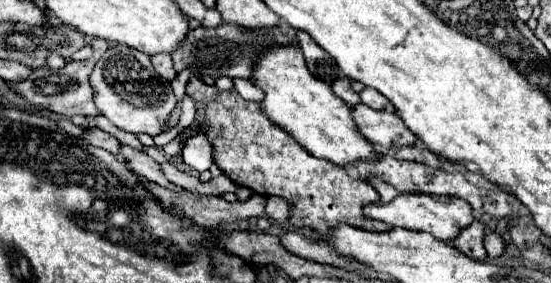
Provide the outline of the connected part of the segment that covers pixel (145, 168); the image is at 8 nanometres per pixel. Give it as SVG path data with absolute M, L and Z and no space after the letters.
M121 145L119 153L131 163L131 167L133 167L135 173L139 173L139 175L143 175L143 177L147 177L147 179L151 179L151 181L155 181L159 185L165 185L165 187L171 185L165 179L165 175L159 171L159 163L155 159L151 159L147 153L143 153L139 149L133 149L129 145Z

